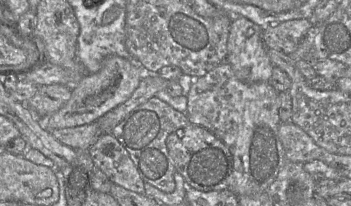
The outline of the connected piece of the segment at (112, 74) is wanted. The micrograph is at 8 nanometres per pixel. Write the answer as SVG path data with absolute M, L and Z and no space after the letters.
M109 55L103 60L98 72L86 74L72 86L71 97L65 105L50 116L42 116L40 122L48 131L93 123L125 102L138 87L145 72L148 71L142 65L136 66L125 58Z

